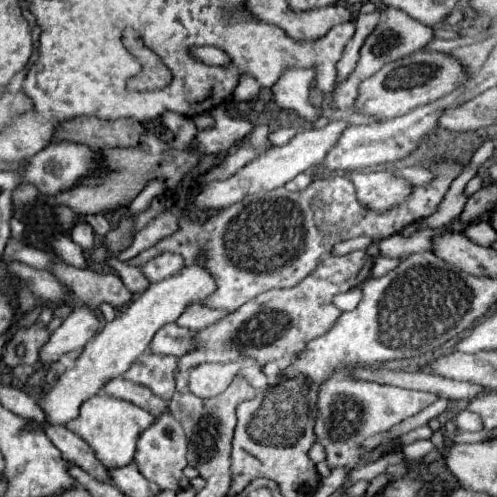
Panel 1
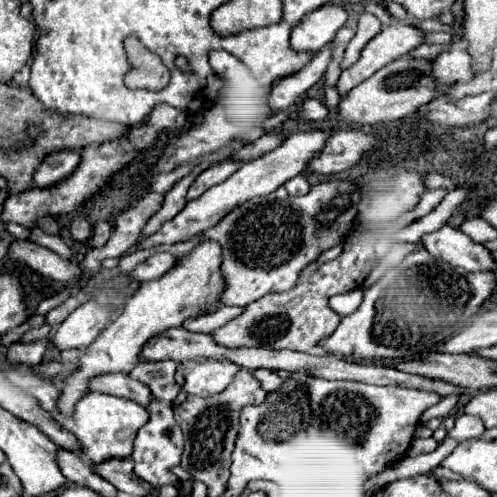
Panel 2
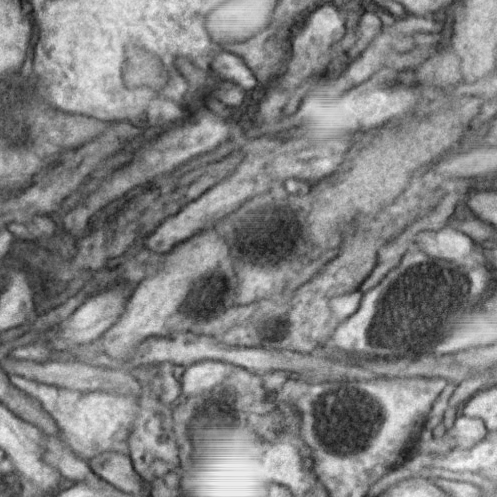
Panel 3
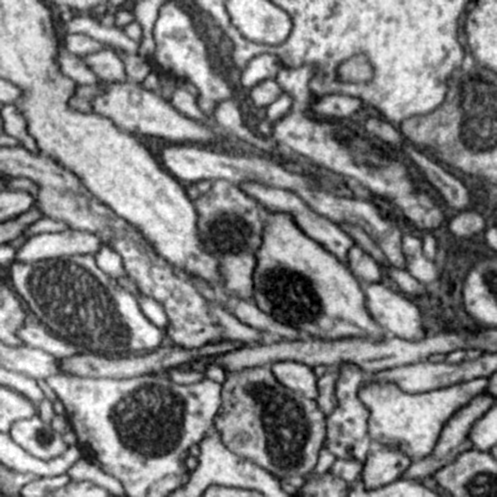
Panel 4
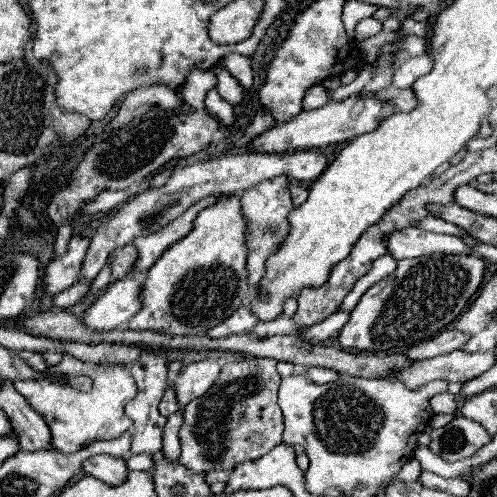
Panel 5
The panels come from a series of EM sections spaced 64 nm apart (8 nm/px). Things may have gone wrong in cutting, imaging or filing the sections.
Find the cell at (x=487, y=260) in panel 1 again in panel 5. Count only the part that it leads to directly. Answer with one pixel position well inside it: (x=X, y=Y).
(x=409, y=243)

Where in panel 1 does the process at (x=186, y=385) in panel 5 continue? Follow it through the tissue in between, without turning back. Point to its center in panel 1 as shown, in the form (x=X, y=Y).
(x=206, y=380)

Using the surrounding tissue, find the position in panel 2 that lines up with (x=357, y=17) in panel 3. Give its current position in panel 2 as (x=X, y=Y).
(x=357, y=17)

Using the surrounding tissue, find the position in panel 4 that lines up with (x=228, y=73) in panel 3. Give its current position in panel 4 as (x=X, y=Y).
(x=268, y=73)

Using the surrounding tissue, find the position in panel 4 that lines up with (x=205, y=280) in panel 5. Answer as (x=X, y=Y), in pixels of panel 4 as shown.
(x=291, y=280)

